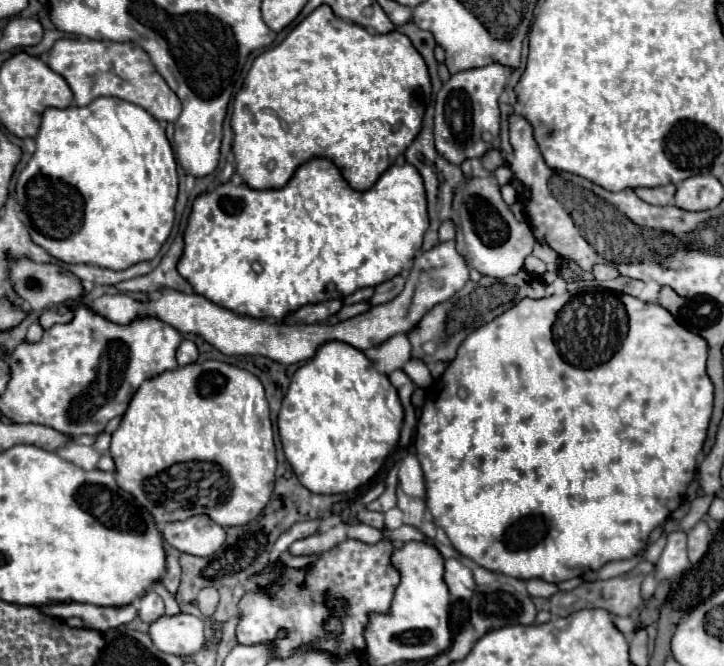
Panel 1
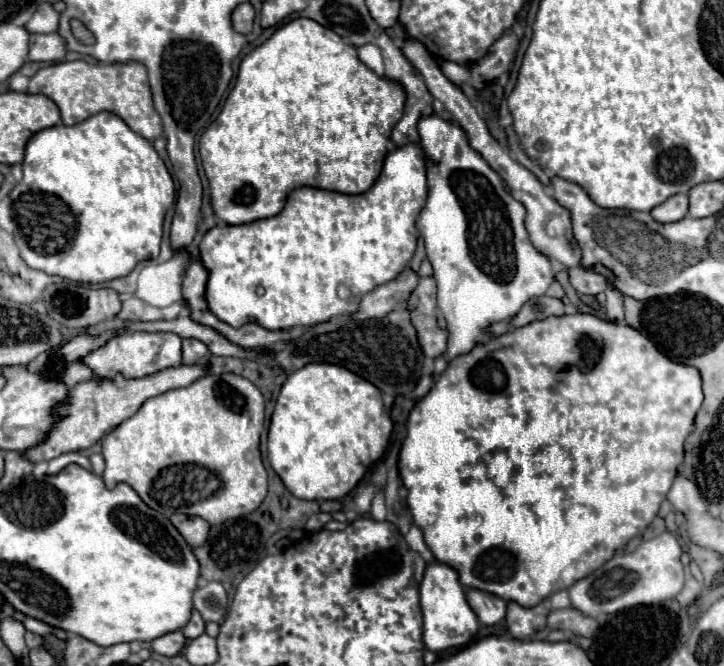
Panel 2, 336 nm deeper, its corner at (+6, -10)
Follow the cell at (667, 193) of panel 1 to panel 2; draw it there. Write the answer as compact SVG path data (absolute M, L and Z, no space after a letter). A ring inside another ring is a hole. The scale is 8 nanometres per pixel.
M679 194L679 196L671 196L667 202L655 206L651 210L651 216L661 224L669 224L669 222L677 222L677 220L685 218L687 210L689 210L689 198L687 198L687 194Z

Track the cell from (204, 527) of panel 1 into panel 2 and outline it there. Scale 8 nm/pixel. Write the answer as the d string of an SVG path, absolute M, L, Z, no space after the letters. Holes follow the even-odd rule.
M173 514L171 522L181 532L181 536L187 540L187 544L191 544L191 548L197 548L199 544L203 544L203 540L207 540L207 532L209 532L207 520L203 520L199 516Z

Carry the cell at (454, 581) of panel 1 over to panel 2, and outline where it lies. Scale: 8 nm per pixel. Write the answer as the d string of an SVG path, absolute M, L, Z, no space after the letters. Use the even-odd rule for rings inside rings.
M469 590L467 602L479 616L479 620L487 626L499 624L505 614L507 614L507 602L499 596L491 596L489 592L479 592L479 590Z

